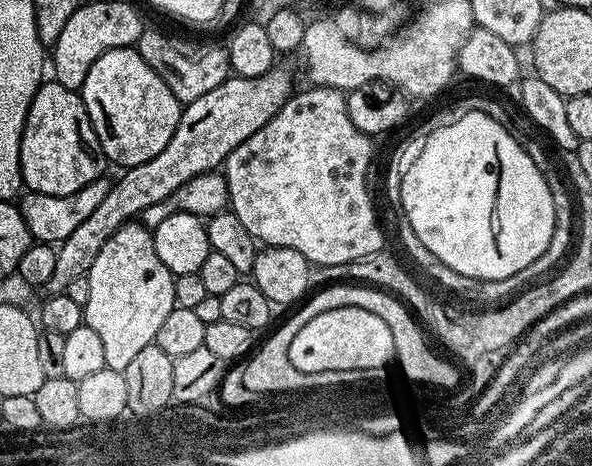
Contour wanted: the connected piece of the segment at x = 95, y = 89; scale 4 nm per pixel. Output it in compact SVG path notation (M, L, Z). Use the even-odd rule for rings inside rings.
M133 46L103 52L79 91L87 116L99 136L101 153L106 159L118 162L121 168L138 166L163 152L175 136L183 104L167 88L167 84L143 60Z

